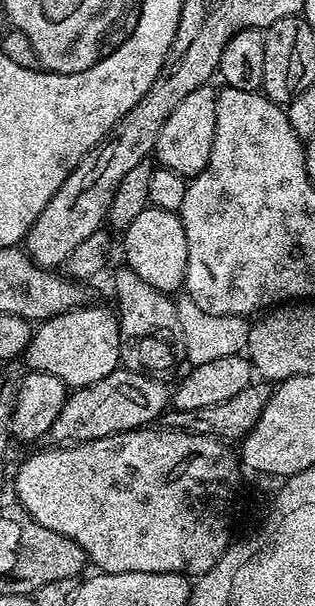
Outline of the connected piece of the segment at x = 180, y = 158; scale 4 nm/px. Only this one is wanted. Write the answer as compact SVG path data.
M212 84L195 87L177 106L171 115L167 115L167 123L159 131L159 139L155 139L156 164L162 169L175 171L179 176L192 179L198 177L207 167L207 159L211 159L211 147L215 143L215 107L218 90Z

